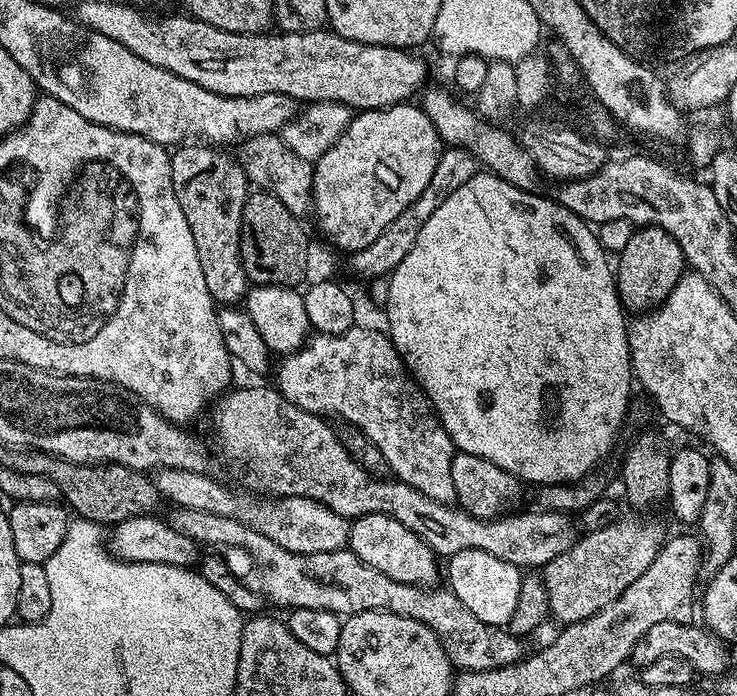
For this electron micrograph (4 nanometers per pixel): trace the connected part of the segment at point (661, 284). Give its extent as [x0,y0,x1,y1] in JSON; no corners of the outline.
[614,227,686,314]

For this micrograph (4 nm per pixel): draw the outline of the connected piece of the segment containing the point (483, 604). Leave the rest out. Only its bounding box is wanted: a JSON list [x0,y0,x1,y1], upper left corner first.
[446,550,521,628]

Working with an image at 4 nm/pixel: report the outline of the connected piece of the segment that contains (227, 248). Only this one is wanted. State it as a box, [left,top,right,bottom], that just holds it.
[171,142,250,306]

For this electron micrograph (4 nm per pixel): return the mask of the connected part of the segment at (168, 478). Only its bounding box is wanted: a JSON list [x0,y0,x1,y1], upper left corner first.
[154,468,349,554]

